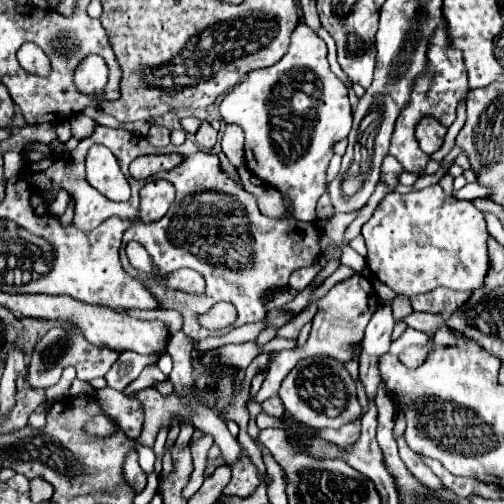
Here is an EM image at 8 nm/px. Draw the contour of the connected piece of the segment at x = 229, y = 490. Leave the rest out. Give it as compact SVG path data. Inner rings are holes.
M243 449L243 459L239 459L239 463L231 463L229 467L231 467L231 481L223 489L223 495L237 495L243 499L251 497L261 481L249 453Z

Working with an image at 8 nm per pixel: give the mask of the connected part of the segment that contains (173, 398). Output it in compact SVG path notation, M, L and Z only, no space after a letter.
M143 389L135 397L145 407L145 425L143 425L143 433L139 437L139 443L153 447L159 429L163 425L169 425L173 415L189 421L191 411L183 405L183 401L175 393L169 395L169 397L163 397L157 389Z

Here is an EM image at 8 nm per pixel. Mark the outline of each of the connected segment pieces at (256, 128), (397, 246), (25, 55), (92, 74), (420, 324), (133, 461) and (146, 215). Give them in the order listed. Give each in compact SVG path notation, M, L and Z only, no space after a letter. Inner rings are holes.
M297 25L291 35L291 45L285 57L267 67L255 69L247 75L247 79L235 85L227 97L221 101L221 117L237 123L245 131L245 165L251 173L269 187L277 189L285 199L289 199L291 215L299 221L315 221L315 203L327 191L327 167L333 157L333 145L347 137L351 131L351 105L347 87L337 75L329 69L327 63L327 47L323 39L315 35L307 25Z
M439 185L403 195L389 193L363 225L363 237L369 249L367 267L397 295L413 297L435 287L475 291L489 269L483 213L471 201L445 195Z
M25 43L19 51L17 51L17 61L19 65L33 73L33 75L49 75L51 67L49 67L49 57L35 45L35 43Z
M89 55L85 61L79 63L79 67L75 71L75 83L87 95L101 93L107 83L105 61L99 55Z
M413 311L411 315L407 315L403 321L405 321L409 327L419 329L419 331L427 331L427 333L435 331L437 325L443 325L443 317L441 317L441 315L433 315L433 313L417 313L417 311Z
M129 451L127 453L127 459L123 463L123 479L125 483L133 489L133 493L141 493L147 485L147 479L145 479L145 471L139 467L139 461L137 461L137 451Z
M151 181L141 189L139 219L144 223L160 220L175 199L175 187L169 181Z

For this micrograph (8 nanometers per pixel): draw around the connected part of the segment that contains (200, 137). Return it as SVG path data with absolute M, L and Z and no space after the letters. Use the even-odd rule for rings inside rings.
M205 121L205 123L201 125L201 129L197 131L197 135L195 135L195 141L197 141L203 149L213 149L215 143L217 143L217 131Z

